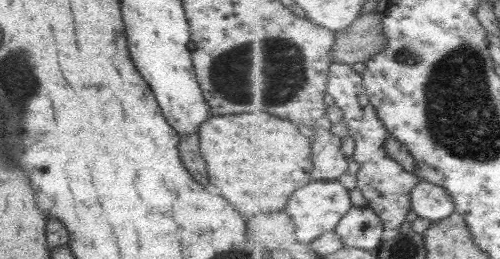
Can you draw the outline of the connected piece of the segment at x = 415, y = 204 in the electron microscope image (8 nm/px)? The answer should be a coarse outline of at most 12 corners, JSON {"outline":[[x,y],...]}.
{"outline":[[421,181],[413,189],[412,211],[431,223],[457,211],[439,184]]}

